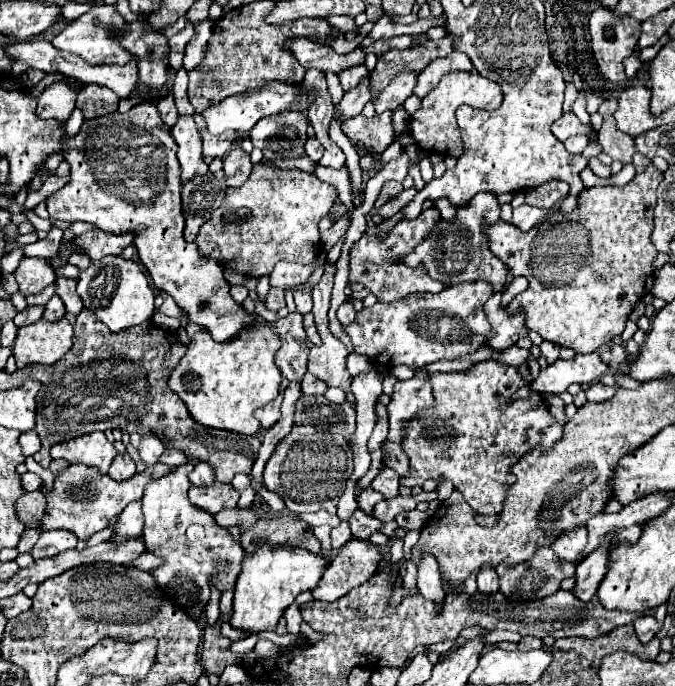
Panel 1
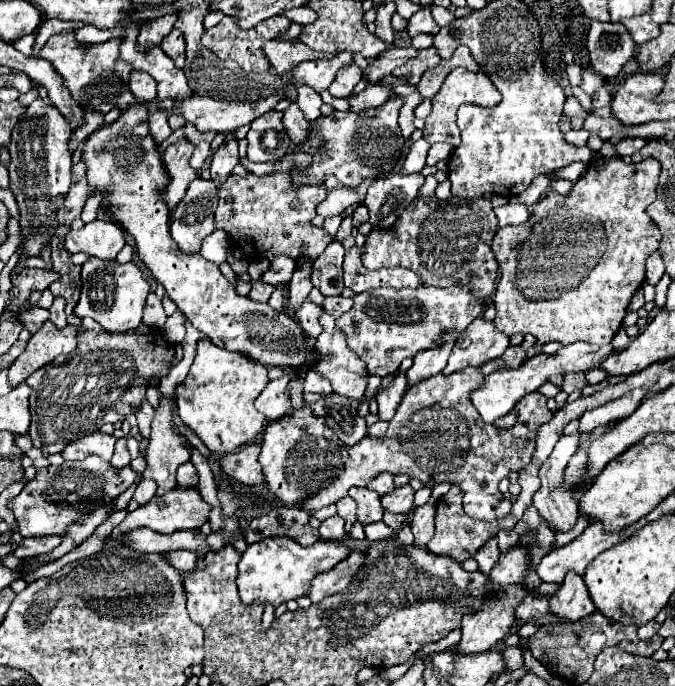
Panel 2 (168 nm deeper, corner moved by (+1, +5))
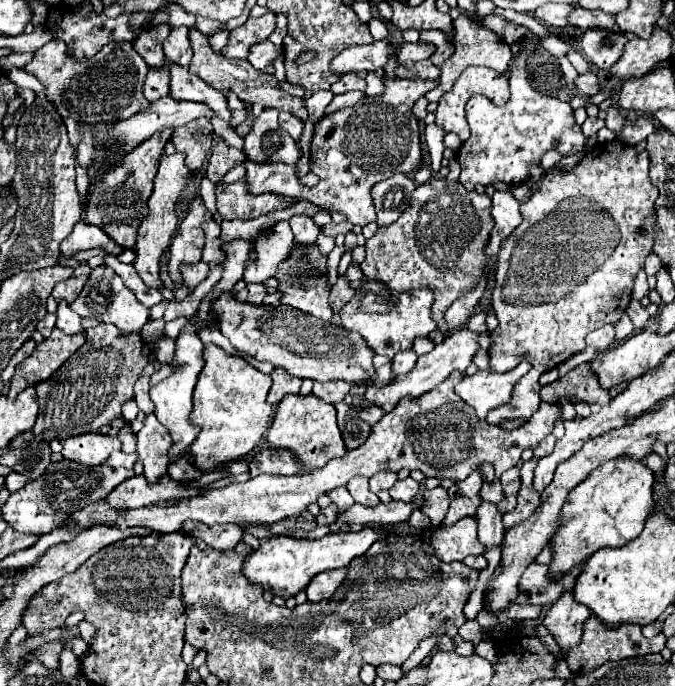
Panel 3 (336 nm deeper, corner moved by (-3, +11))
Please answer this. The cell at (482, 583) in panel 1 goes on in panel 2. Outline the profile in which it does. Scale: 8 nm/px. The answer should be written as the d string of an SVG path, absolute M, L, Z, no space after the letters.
M493 538L493 542L487 542L487 544L475 554L475 560L477 560L477 564L479 564L479 572L485 574L485 576L489 576L491 568L497 564L499 556L501 556L501 552L499 552L499 548L497 548L497 538Z

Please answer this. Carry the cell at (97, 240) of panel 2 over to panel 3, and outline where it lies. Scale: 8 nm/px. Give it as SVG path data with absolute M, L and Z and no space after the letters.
M79 220L73 228L73 232L61 242L61 254L65 258L83 252L83 250L91 250L91 248L103 248L111 254L121 254L123 250L117 248L117 244L113 244L113 240L109 240L109 236L105 236L105 232L101 232L101 228L97 226L87 226L83 220Z

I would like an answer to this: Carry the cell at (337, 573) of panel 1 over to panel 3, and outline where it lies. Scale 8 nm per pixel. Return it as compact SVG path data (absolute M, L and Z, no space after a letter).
M347 568L329 570L329 572L317 574L317 576L309 582L309 586L305 588L307 600L309 600L309 602L321 602L321 600L331 598L331 596L335 594L335 590L341 586L345 574L347 574Z

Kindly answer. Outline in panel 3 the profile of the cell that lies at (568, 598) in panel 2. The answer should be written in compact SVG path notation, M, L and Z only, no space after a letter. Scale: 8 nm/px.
M571 592L563 594L555 604L549 606L547 616L541 624L549 630L549 634L559 644L563 658L569 648L573 648L581 642L583 624L589 616L591 616L589 608L585 608L583 604L577 604L573 600Z

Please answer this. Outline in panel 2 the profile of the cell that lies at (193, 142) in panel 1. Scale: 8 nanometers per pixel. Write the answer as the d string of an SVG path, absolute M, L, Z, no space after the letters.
M181 138L177 140L175 144L171 144L163 158L165 158L165 166L169 170L169 176L171 176L171 184L165 188L165 202L171 206L175 206L177 202L181 202L181 198L185 196L185 190L189 186L189 182L193 178L197 178L197 170L193 170L189 166L189 160L191 160L191 154L193 154L193 144L189 144L187 138Z

